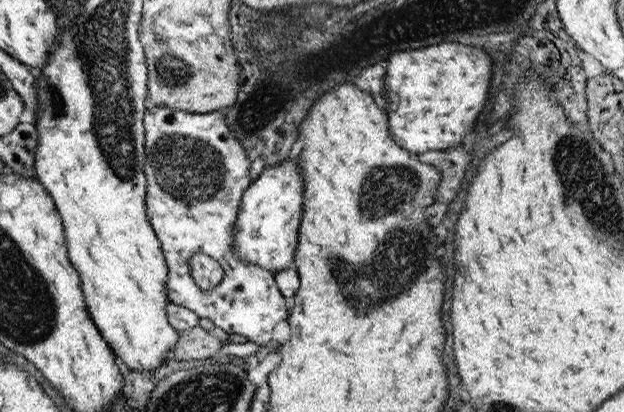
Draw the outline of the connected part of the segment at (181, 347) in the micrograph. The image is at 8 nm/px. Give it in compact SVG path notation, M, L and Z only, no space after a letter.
M199 325L189 331L179 331L179 341L173 348L173 359L202 363L222 357L222 341L211 336Z

